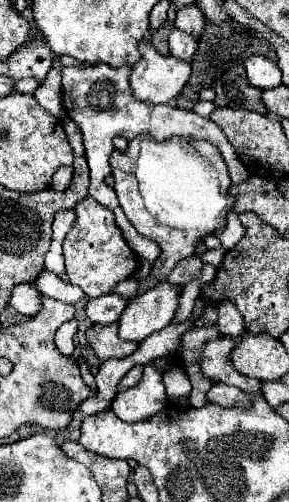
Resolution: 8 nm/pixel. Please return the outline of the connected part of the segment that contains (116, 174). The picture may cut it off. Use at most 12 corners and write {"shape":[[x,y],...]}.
{"shape":[[148,133],[110,155],[136,231],[162,249],[140,293],[236,197],[216,145]]}

